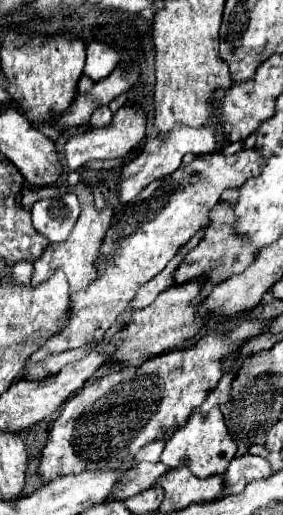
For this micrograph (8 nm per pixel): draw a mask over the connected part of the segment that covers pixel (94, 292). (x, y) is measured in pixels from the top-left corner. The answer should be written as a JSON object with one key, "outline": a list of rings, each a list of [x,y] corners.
{"outline":[[[244,149],[230,157],[220,151],[206,155],[184,157],[182,167],[164,181],[150,183],[134,201],[116,209],[108,233],[102,243],[102,257],[98,259],[98,279],[88,291],[70,297],[70,317],[62,331],[52,335],[28,363],[42,361],[48,355],[68,349],[84,347],[102,339],[106,329],[114,323],[118,313],[128,307],[136,289],[158,275],[168,261],[202,229],[208,225],[208,213],[220,201],[222,191],[242,187],[250,177],[262,169],[262,157],[254,149]]]}

